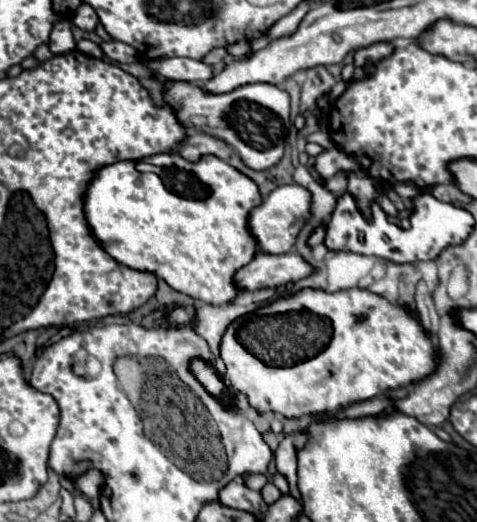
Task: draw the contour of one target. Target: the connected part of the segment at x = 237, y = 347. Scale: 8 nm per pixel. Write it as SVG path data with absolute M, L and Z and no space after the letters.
M301 289L299 293L295 293L291 297L277 299L273 303L269 303L269 305L265 305L265 307L249 313L249 315L243 315L243 317L235 319L231 323L231 327L227 327L227 331L223 333L221 347L219 347L219 359L225 365L225 371L223 373L219 373L217 367L211 361L205 361L205 359L191 359L191 363L189 363L191 373L205 387L205 391L209 395L213 395L215 399L219 399L225 407L231 407L231 405L235 405L237 393L239 393L239 395L243 395L243 397L249 399L249 407L253 407L255 411L259 411L259 413L273 411L273 413L281 413L283 417L289 417L289 419L301 419L301 417L309 417L309 415L339 411L341 407L347 407L347 405L351 405L355 401L365 401L365 399L371 399L375 395L381 395L387 389L397 389L401 385L409 385L409 383L421 381L423 377L431 375L435 371L435 365L437 365L435 363L433 345L431 345L429 337L419 329L417 319L409 317L407 311L389 305L383 297L379 297L375 293L369 293L369 291L363 291L363 289L347 289L347 291L337 291L337 293L327 293L327 291L321 291L321 289Z

